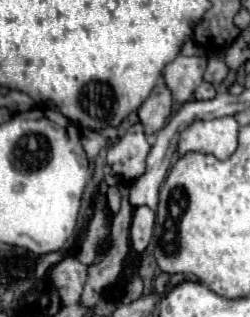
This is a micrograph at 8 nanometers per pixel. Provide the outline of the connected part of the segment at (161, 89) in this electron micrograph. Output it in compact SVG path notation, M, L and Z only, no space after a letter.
M159 82L139 108L139 120L145 126L145 134L149 138L165 126L165 120L171 114L171 106L173 106L171 90L165 86L165 82Z

